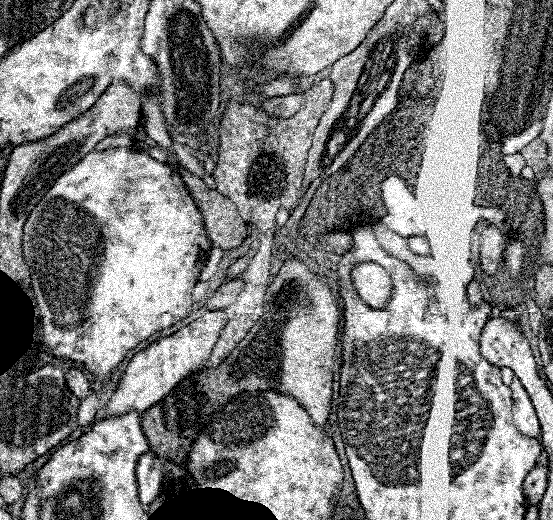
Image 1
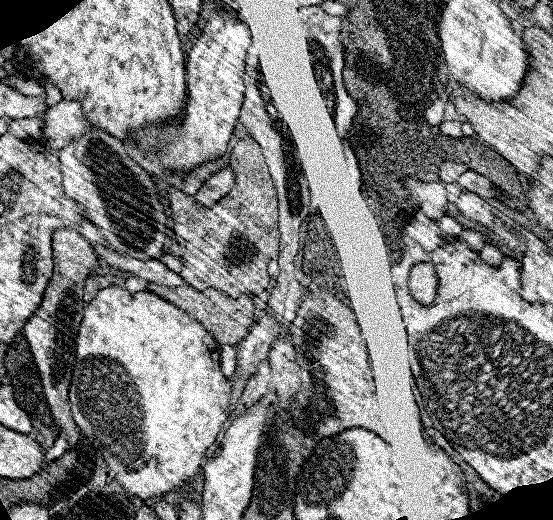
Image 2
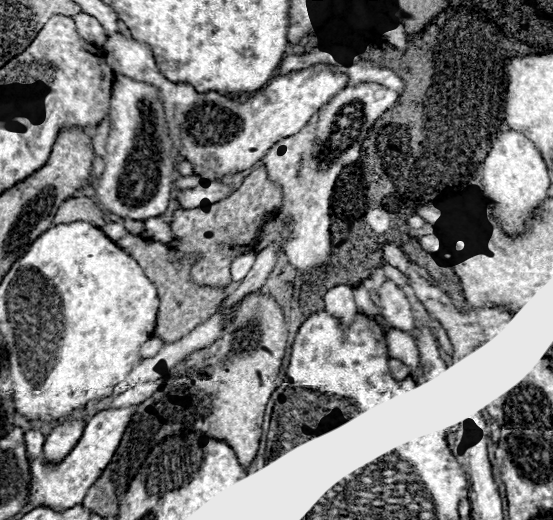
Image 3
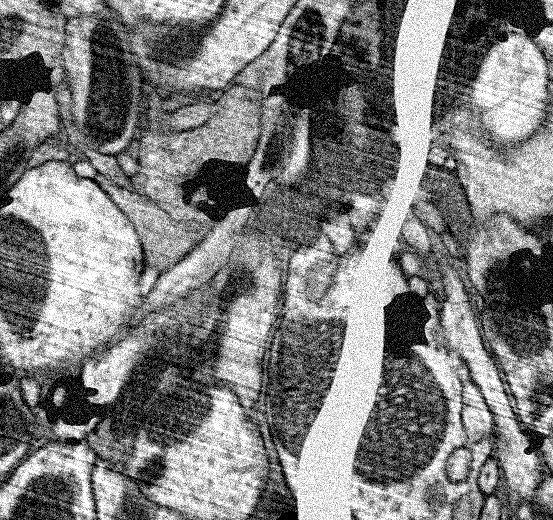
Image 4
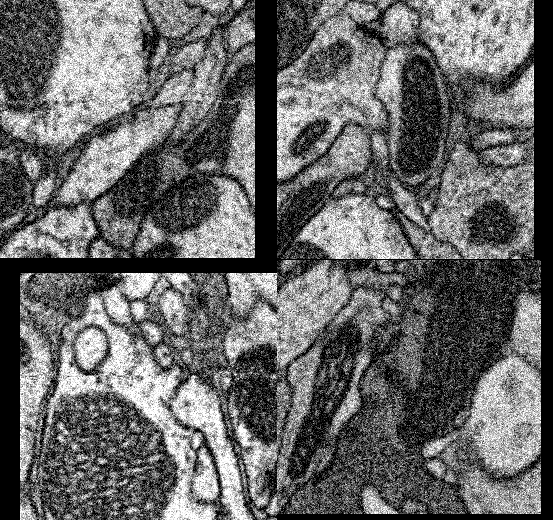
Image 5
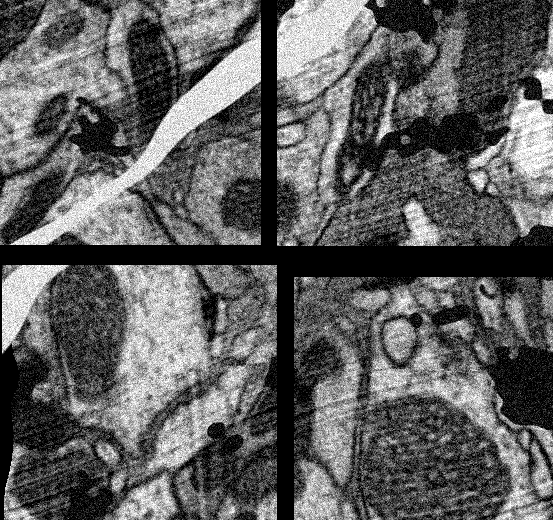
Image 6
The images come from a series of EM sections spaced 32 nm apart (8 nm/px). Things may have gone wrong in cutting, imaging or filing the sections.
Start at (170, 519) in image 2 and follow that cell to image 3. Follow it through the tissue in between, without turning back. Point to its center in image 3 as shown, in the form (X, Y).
(34, 440)

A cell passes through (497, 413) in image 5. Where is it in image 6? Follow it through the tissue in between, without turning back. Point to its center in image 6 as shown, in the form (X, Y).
(549, 144)

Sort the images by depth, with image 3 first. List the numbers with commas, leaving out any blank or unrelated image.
3, 4, 2, 5, 1, 6

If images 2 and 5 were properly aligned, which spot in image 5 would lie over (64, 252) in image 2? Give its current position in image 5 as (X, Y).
(344, 142)

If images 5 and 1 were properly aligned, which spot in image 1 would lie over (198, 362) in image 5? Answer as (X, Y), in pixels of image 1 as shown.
(508, 299)

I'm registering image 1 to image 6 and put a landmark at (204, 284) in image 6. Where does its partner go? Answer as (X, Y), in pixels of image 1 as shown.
(206, 233)

